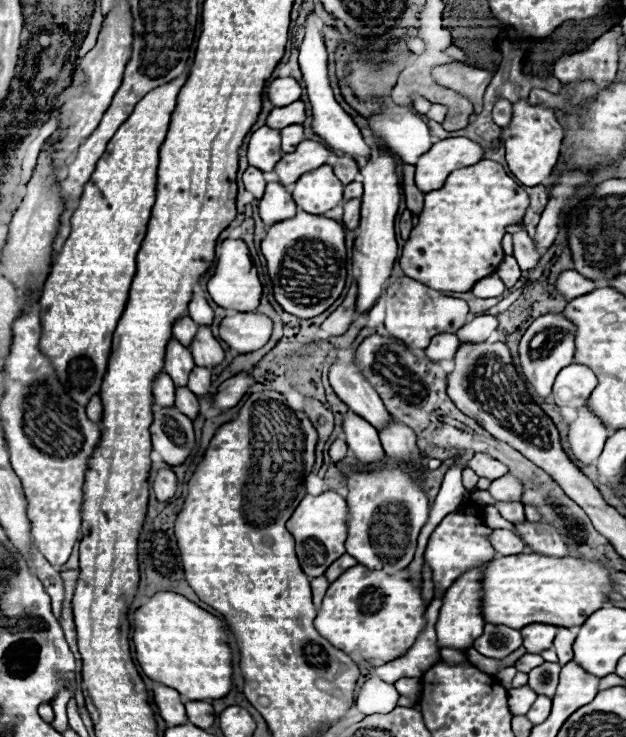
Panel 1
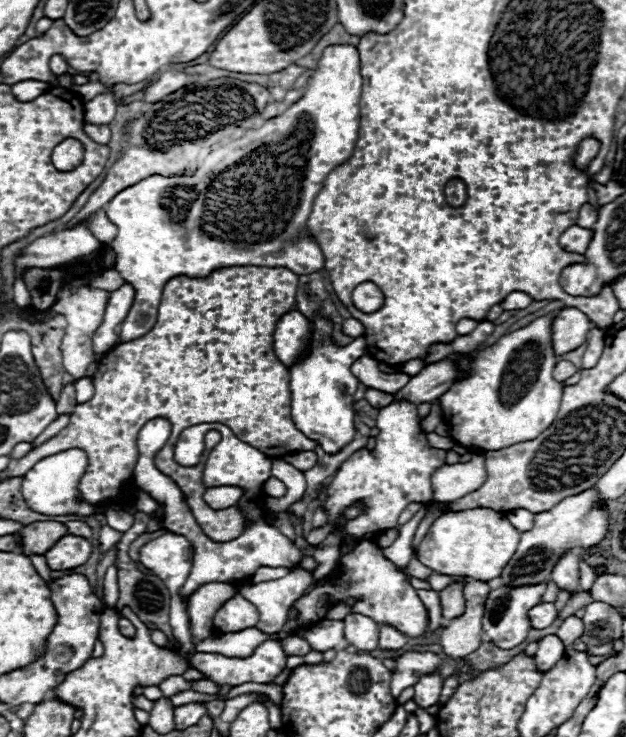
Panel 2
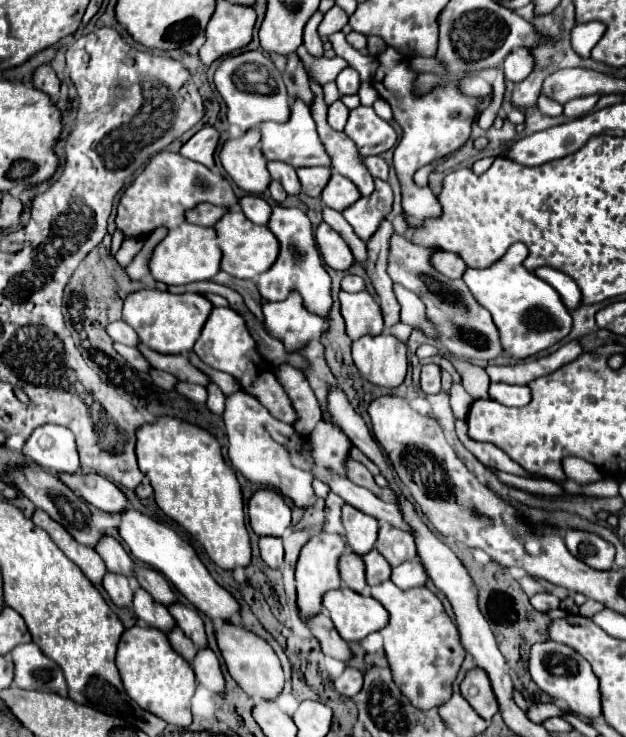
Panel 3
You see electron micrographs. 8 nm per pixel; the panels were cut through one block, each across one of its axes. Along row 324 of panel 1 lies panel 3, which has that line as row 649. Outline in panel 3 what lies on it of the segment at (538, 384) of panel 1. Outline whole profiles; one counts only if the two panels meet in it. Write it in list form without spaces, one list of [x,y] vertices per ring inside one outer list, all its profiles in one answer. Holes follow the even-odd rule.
[[[554,640],[538,642],[530,648],[528,670],[530,670],[532,680],[538,684],[538,688],[542,692],[550,694],[554,700],[564,700],[574,714],[578,714],[582,718],[600,718],[602,716],[598,678],[592,672],[590,664],[574,648],[554,642]]]

